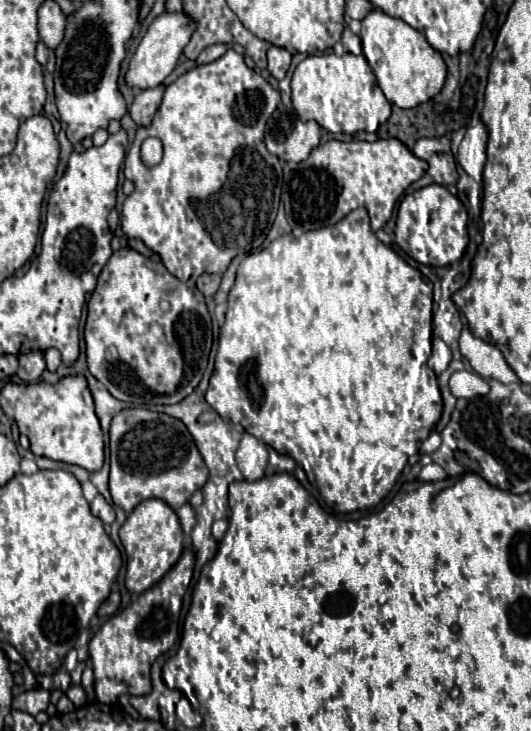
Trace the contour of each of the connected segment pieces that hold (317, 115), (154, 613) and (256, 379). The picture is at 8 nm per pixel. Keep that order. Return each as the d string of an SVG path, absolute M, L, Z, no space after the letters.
M329 54L329 56L309 56L305 58L293 74L291 98L297 116L307 122L315 120L321 128L337 134L355 134L367 130L367 120L373 116L377 124L385 124L391 114L391 104L377 86L375 74L369 68L365 56L355 54Z
M189 546L163 580L159 580L155 586L139 594L137 600L131 602L125 610L111 616L91 638L89 654L93 660L95 694L99 702L111 704L119 698L121 692L129 692L135 696L151 692L149 668L153 660L159 654L167 652L177 640L179 612L189 587L189 580L193 576L193 566L195 566L195 552Z
M365 208L353 210L335 226L307 232L302 228L294 228L290 234L273 240L261 252L249 254L239 264L237 280L229 292L227 320L223 324L223 336L219 338L215 370L209 380L205 400L223 420L231 418L233 424L243 426L247 434L271 446L279 454L286 454L291 458L293 456L297 464L301 464L308 480L323 496L325 504L331 506L335 512L355 512L377 506L393 488L409 456L419 454L421 442L433 432L443 412L443 398L437 386L437 376L427 366L427 358L432 352L432 306L432 284L425 280L419 270L411 268L395 250L377 240L369 226L369 216Z

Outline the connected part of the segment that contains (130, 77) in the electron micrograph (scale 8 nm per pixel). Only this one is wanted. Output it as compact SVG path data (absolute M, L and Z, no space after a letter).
M163 12L161 16L157 16L153 20L153 24L147 28L143 40L139 42L139 46L137 46L137 50L135 50L135 54L129 62L125 82L133 90L147 90L147 88L159 86L171 74L171 70L175 68L177 58L179 58L183 46L189 42L193 30L195 30L195 24L183 12L175 12L175 14Z

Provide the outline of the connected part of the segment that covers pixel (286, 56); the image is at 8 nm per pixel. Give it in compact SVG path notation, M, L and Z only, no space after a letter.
M271 46L269 52L267 52L267 58L269 58L269 72L271 72L271 76L281 80L287 74L287 70L289 70L291 54L285 48Z

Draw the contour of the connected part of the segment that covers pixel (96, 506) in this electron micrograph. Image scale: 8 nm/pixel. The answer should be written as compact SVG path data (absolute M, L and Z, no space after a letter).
M101 494L95 496L95 500L91 502L91 512L93 516L97 516L103 524L113 524L115 522L115 510L111 504L105 502L105 498Z

